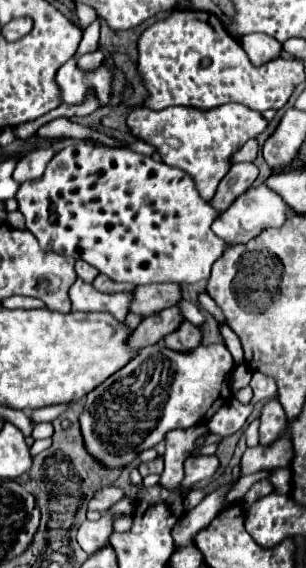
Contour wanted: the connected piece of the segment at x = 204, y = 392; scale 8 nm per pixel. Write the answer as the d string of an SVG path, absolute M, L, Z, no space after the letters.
M156 342L154 346L146 346L142 348L124 368L120 368L118 372L114 372L108 380L104 380L104 384L100 384L100 388L94 388L86 400L84 400L84 412L80 416L80 426L82 426L82 436L84 436L84 442L86 442L86 448L88 452L98 458L100 462L104 462L106 466L110 468L122 468L124 464L136 460L138 452L146 450L146 448L152 448L156 446L160 440L164 440L164 434L172 428L190 428L190 426L196 426L196 424L204 424L208 422L228 400L230 400L230 374L232 374L232 368L234 368L234 360L232 360L232 354L228 352L228 348L224 344L200 344L200 348L196 348L196 352L172 352L170 348L164 346L164 342Z

